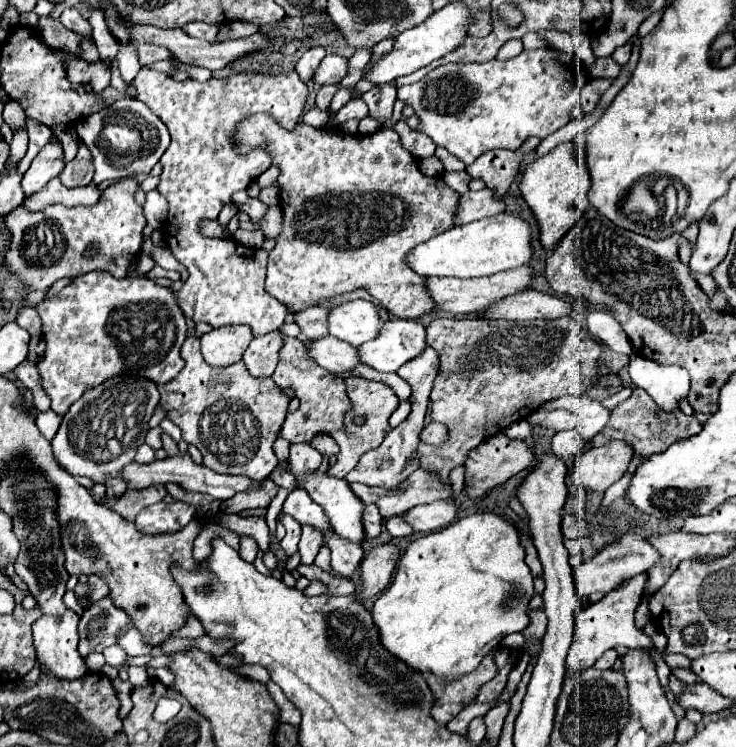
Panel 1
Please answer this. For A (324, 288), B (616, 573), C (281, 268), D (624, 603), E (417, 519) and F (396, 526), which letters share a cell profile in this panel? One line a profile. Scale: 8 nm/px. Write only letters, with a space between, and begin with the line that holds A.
A C
B
D
E
F

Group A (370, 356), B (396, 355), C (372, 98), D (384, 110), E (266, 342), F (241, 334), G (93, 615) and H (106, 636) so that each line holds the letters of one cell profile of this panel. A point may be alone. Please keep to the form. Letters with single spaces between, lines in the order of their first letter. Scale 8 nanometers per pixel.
A B
C D
E
F
G H

